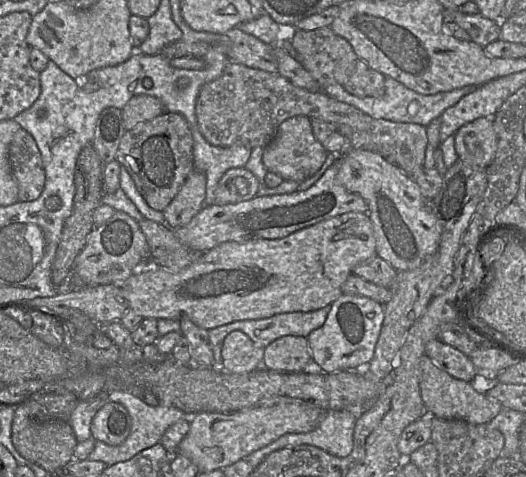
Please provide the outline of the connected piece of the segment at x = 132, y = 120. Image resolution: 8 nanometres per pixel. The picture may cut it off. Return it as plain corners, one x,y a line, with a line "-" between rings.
134,95
122,109
125,130
131,130
165,112
162,102
149,95

